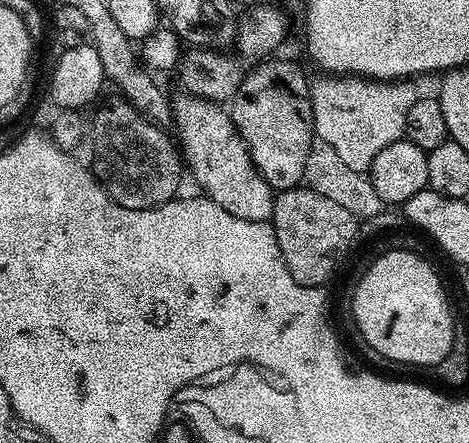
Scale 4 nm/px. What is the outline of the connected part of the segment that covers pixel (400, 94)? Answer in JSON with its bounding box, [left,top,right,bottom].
[309,75,419,173]

